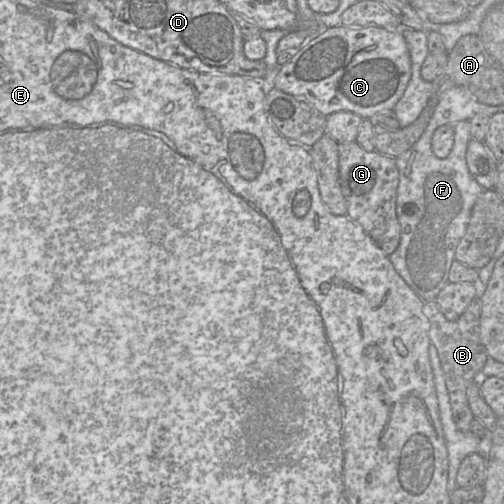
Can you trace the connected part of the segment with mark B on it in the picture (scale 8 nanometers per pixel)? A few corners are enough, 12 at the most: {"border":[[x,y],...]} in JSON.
{"border":[[481,299],[454,321],[424,302],[456,428],[471,431],[467,390],[488,358]]}

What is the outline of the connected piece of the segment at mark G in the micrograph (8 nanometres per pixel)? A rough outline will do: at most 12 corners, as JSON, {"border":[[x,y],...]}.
{"border":[[338,143],[347,216],[389,256],[400,242],[396,160]]}

